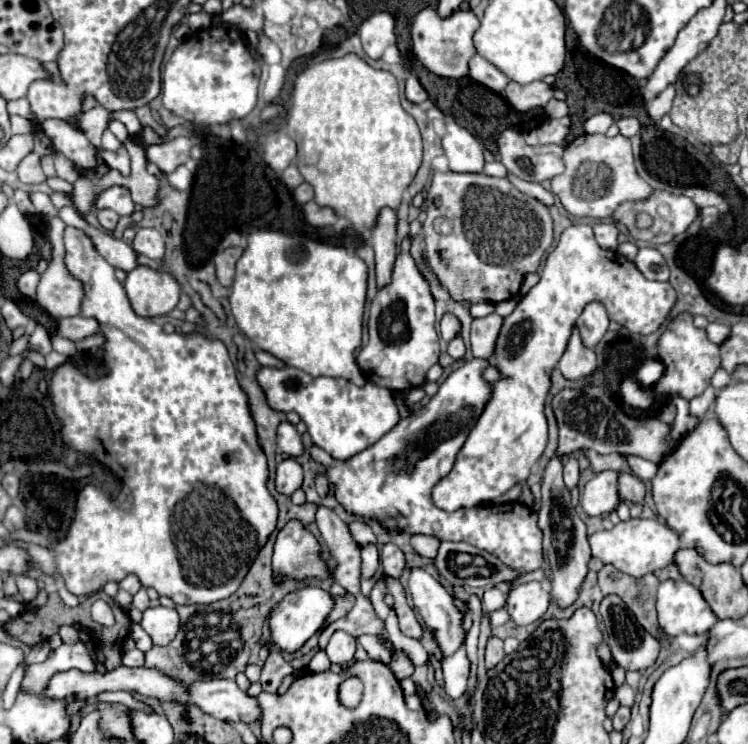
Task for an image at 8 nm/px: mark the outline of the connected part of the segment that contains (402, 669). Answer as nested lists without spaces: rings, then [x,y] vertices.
[[[386,641],[384,643],[388,649],[390,649],[390,653],[392,653],[392,661],[390,661],[390,667],[392,667],[392,671],[394,671],[394,675],[402,681],[402,679],[406,679],[406,677],[410,677],[412,673],[414,673],[414,665],[410,663],[410,659],[404,655],[404,653],[396,653],[396,651],[392,651],[392,645],[390,645],[390,641]]]

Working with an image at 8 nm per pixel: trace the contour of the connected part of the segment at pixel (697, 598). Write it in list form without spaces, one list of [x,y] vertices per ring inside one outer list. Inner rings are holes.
[[[668,579],[660,583],[656,609],[660,627],[672,637],[682,633],[708,635],[718,621],[708,603],[704,603],[700,591],[696,591],[696,587],[684,579]]]

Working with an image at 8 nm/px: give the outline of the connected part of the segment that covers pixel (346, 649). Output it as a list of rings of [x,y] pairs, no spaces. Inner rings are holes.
[[[336,631],[330,641],[328,641],[328,647],[326,647],[326,653],[330,657],[332,663],[338,663],[338,665],[344,665],[348,663],[352,657],[354,657],[354,651],[356,651],[356,639],[344,631]]]

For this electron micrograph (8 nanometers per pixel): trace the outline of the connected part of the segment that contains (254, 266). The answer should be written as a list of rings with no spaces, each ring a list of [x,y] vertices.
[[[252,231],[248,247],[236,263],[230,307],[236,325],[262,351],[274,355],[286,365],[308,371],[312,377],[342,377],[362,387],[366,379],[356,363],[354,351],[362,343],[366,279],[366,263],[360,257],[350,255],[344,247],[332,247],[280,231]]]

